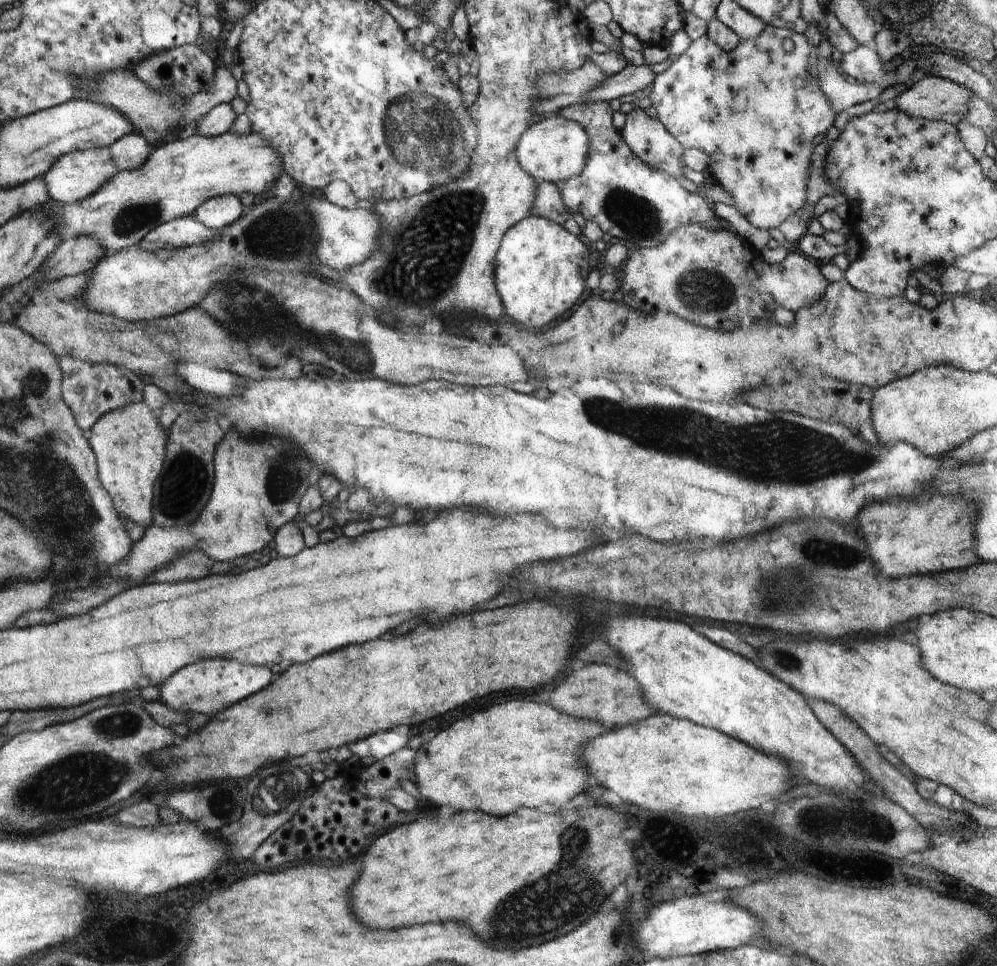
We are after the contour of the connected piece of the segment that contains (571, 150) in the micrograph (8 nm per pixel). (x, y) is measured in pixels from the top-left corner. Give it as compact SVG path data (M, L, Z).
M558 115L556 117L546 117L538 123L531 123L528 132L524 132L523 139L516 146L516 156L530 176L536 181L548 181L554 184L561 184L578 176L584 172L584 166L588 162L588 148L591 141L588 140L588 132L574 120Z

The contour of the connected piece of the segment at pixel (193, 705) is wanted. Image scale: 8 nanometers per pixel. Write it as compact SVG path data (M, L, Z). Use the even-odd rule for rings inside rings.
M216 658L216 660L200 660L194 666L188 666L180 670L164 688L162 688L162 698L168 702L172 708L180 712L204 712L204 714L216 714L246 696L252 696L254 692L266 688L272 682L272 672L264 666L250 666L238 660L226 660L226 658Z

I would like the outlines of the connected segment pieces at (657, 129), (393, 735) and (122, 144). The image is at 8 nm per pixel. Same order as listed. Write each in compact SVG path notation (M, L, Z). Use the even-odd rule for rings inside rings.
M640 107L626 114L626 126L621 130L628 148L635 152L644 164L658 168L670 176L684 176L683 145L668 132L658 120L650 118Z
M388 730L388 732L378 732L372 738L364 738L364 740L356 740L351 746L352 754L357 754L360 759L364 756L372 756L372 758L383 759L394 752L398 752L401 748L406 747L409 738L398 734L396 730Z
M136 132L126 135L110 147L120 171L131 171L142 168L156 148L146 140L145 136Z

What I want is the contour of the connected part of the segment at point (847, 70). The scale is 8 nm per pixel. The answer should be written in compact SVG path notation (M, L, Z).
M858 45L856 50L843 55L842 62L837 65L851 80L872 84L886 78L889 73L873 45Z

